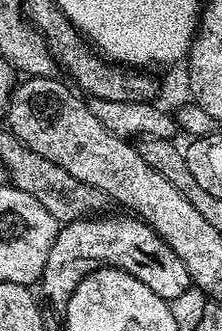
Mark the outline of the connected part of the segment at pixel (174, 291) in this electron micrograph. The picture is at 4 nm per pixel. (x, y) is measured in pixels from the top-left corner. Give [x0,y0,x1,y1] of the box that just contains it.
[40,214,192,313]

